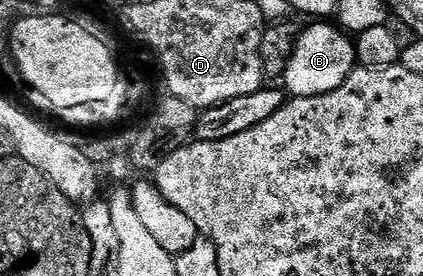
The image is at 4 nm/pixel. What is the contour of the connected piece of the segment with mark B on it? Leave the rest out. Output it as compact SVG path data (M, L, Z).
M311 23L296 40L295 50L281 78L291 97L320 97L329 91L337 91L357 67L355 41L342 28L327 24L331 23Z

